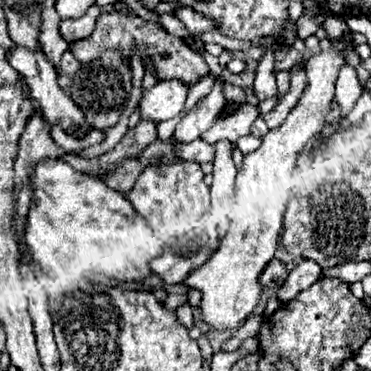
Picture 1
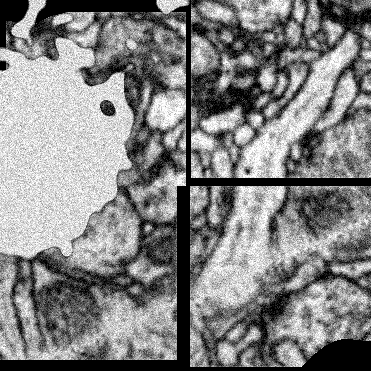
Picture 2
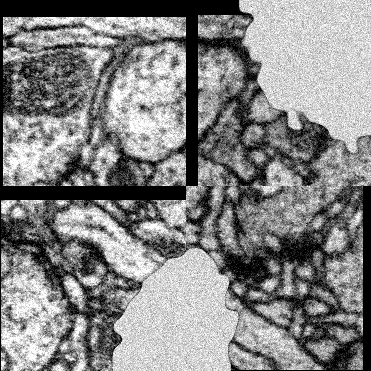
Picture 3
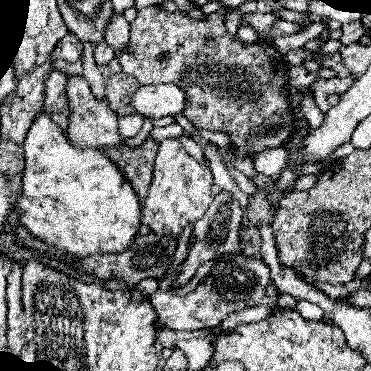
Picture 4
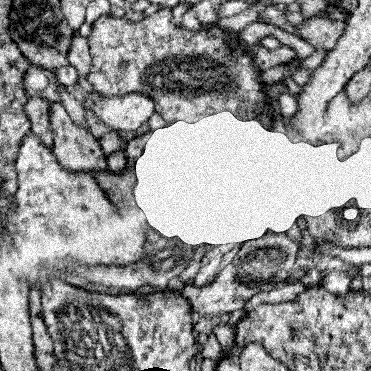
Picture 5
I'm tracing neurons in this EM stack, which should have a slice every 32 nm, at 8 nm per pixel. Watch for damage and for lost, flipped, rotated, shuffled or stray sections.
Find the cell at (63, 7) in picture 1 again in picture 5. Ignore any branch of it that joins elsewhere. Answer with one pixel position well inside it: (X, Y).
(73, 5)

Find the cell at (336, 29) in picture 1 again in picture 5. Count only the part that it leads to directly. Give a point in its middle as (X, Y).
(323, 33)

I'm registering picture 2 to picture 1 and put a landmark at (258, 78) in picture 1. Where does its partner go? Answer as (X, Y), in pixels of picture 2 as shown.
(261, 72)

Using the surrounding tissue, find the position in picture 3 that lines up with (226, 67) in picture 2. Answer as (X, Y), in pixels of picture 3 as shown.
(283, 238)

